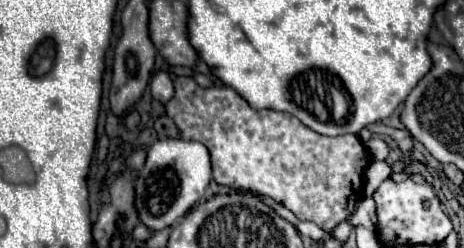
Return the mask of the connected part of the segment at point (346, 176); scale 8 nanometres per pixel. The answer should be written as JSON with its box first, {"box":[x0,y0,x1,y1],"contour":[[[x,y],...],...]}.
{"box":[166,76,368,232],"contour":[[[178,76],[174,80],[174,88],[176,92],[166,104],[166,114],[176,122],[184,140],[198,140],[210,150],[212,176],[218,184],[270,196],[286,206],[300,222],[310,220],[326,232],[332,232],[340,222],[352,216],[358,200],[364,194],[364,172],[368,168],[368,154],[358,136],[344,134],[330,138],[316,134],[288,112],[254,110],[234,88],[200,88],[190,76]]]}

